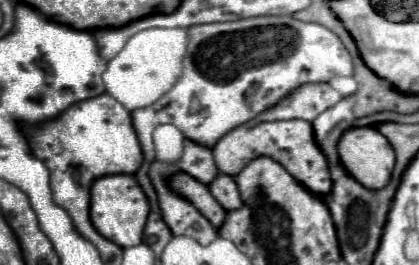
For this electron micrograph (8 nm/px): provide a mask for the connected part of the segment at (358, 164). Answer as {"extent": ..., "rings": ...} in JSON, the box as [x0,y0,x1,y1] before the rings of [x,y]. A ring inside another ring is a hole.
{"extent":[338,127,394,189],"rings":[[[376,127],[346,129],[338,141],[338,155],[348,173],[352,173],[352,177],[356,177],[356,181],[360,181],[362,185],[368,185],[368,189],[384,187],[394,169],[394,149]]]}

